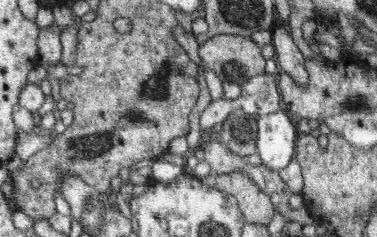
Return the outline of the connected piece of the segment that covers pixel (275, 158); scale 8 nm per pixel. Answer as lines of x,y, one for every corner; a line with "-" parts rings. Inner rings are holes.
285,108
257,118
257,150
262,158
264,166
268,166
280,175
280,169
284,169
294,156
296,131
293,122
289,118
289,114

